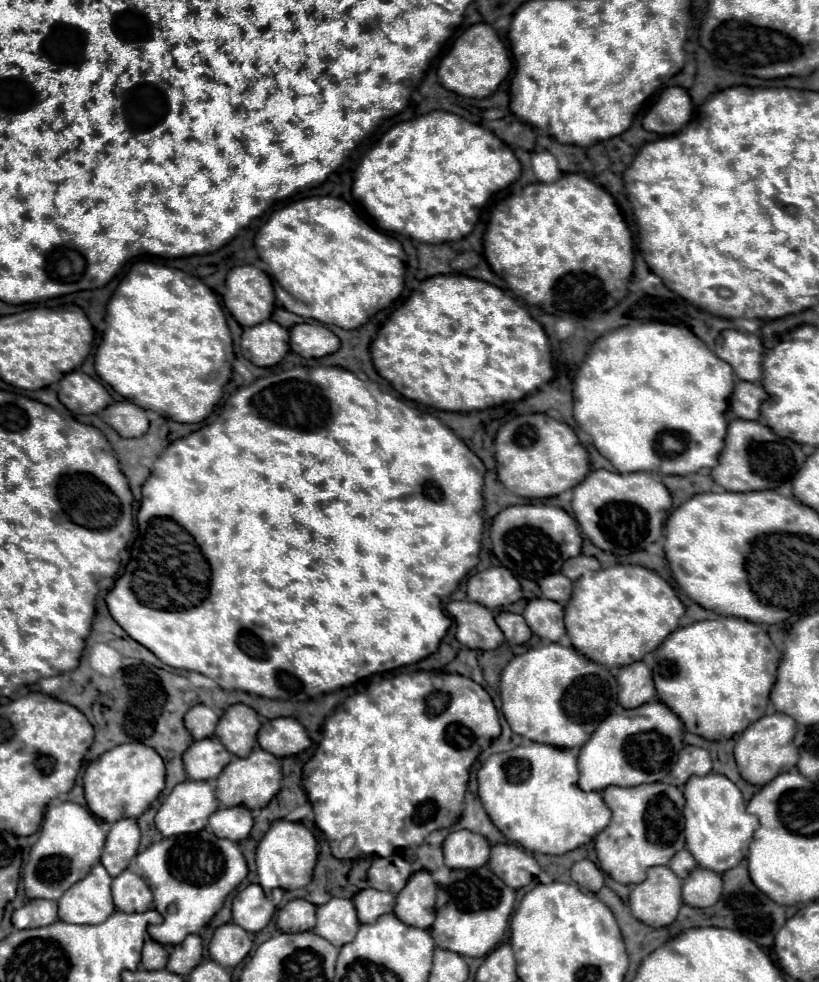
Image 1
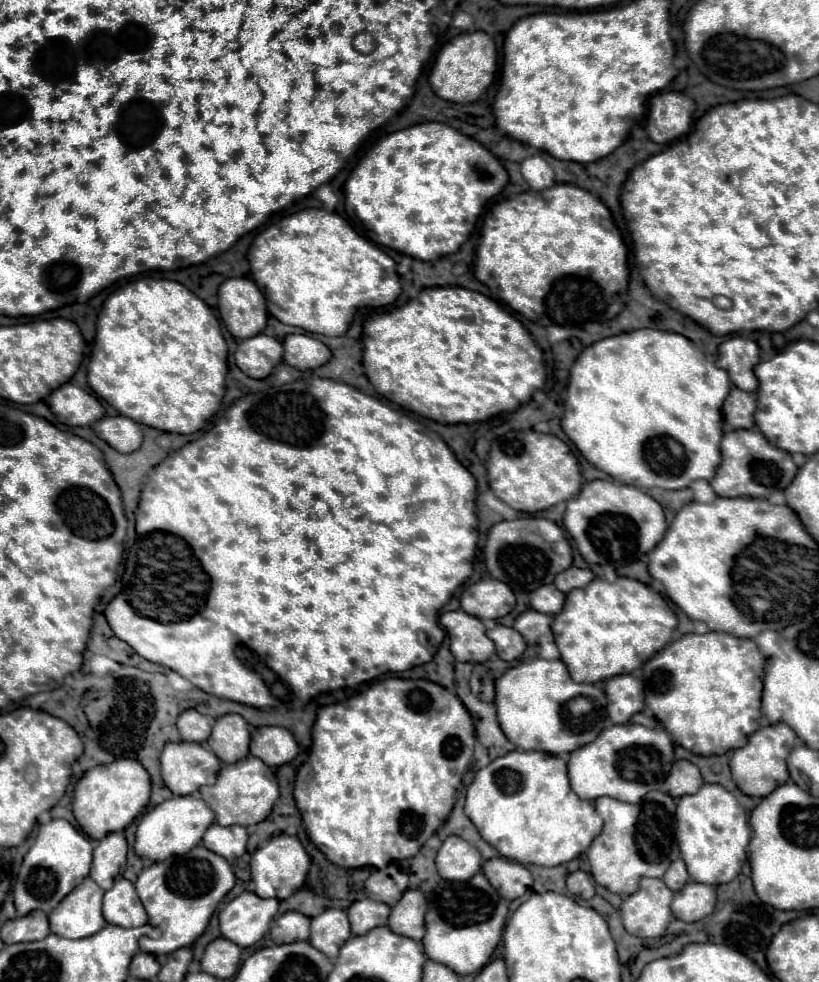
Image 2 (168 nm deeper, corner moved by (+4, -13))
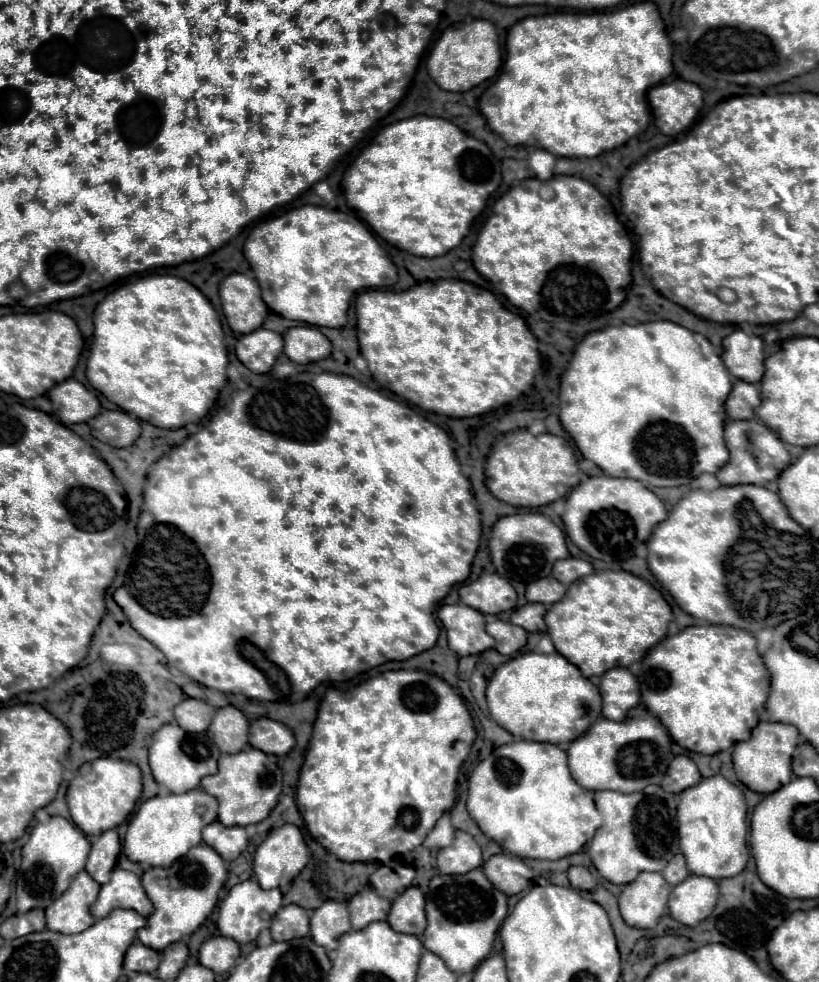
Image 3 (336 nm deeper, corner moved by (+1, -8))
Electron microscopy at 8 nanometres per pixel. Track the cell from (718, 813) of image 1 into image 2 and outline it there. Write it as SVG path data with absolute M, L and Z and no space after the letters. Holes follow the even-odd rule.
M704 783L698 793L684 795L678 801L676 823L678 847L684 863L688 865L692 881L720 885L732 881L740 873L748 857L746 849L750 843L750 827L744 807L740 807L740 803L730 791L726 791L722 785Z

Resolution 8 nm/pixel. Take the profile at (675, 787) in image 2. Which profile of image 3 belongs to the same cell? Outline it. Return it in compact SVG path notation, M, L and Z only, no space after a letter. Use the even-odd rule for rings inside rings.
M675 756L667 768L667 776L663 778L661 786L667 792L683 792L701 782L701 774L697 764L689 756Z

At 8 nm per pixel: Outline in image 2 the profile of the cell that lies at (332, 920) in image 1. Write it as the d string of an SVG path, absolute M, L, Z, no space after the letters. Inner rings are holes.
M326 909L322 915L312 917L310 943L330 959L336 959L340 945L352 937L348 917L340 909Z

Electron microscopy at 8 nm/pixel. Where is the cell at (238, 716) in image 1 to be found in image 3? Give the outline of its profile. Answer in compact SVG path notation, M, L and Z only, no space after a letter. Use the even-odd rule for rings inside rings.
M233 706L219 708L211 722L211 728L207 730L207 736L211 736L217 748L225 754L241 752L247 744L247 734L249 734L249 720L241 710Z

